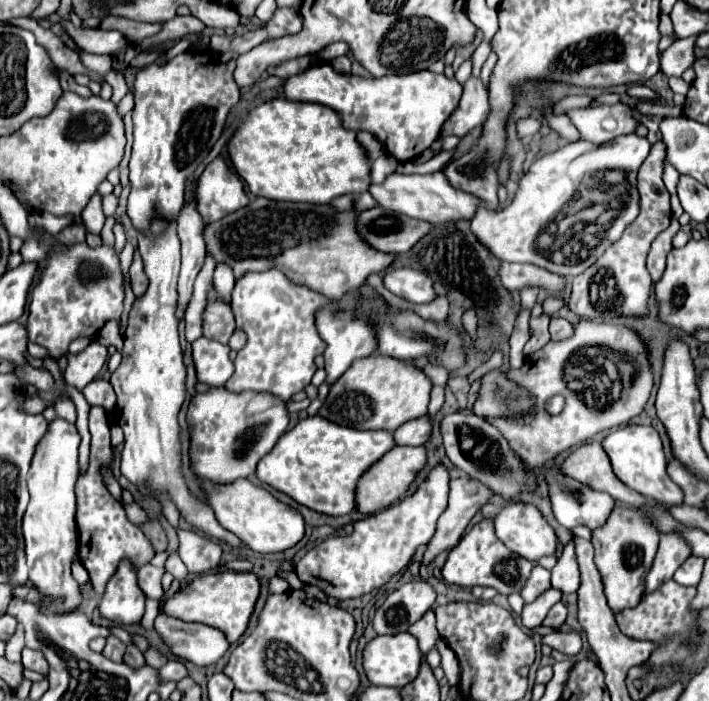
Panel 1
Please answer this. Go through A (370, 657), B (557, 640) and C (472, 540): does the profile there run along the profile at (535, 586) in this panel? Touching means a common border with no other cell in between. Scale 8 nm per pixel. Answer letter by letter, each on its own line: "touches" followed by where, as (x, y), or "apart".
A: apart
B: apart
C: touches (527, 578)

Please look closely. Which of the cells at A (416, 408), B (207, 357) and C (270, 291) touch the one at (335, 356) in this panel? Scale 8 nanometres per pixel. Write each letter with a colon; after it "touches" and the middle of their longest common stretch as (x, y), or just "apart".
A: touches (350, 367)
B: apart
C: touches (317, 326)

